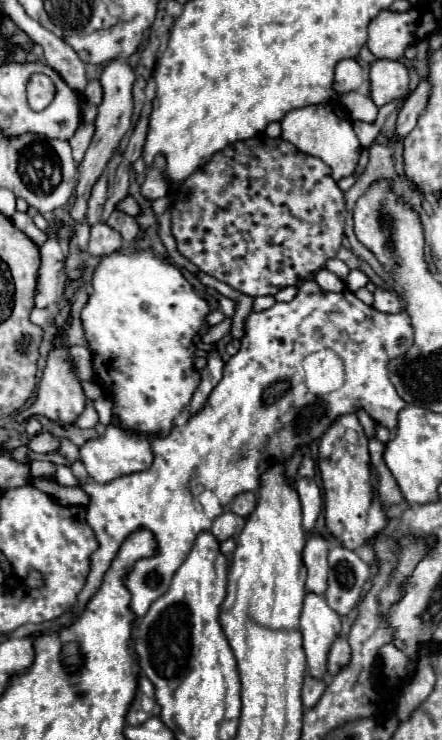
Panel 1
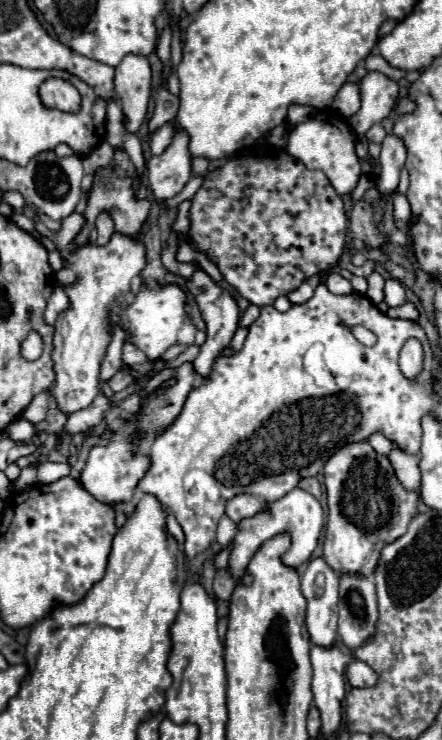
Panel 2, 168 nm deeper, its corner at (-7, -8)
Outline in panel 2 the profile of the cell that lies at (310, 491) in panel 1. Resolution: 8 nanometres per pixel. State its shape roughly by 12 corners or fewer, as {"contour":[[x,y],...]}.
{"contour":[[294,488],[238,524],[230,572],[246,564],[264,540],[292,538],[284,564],[310,560],[324,528],[318,498]]}

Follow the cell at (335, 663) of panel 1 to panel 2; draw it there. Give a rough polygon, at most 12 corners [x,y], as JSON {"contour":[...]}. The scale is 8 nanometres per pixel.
{"contour":[[360,660],[346,666],[346,680],[358,688],[376,684],[376,672]]}

